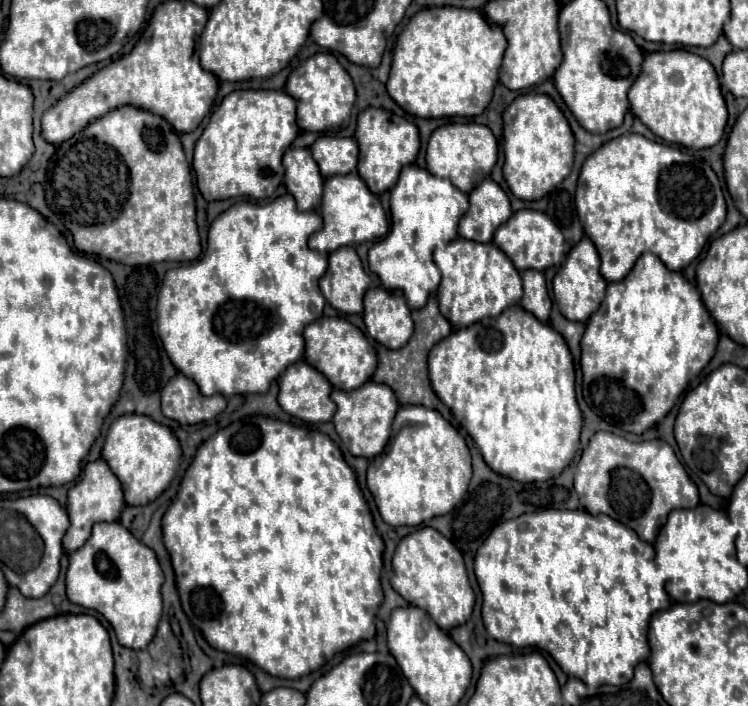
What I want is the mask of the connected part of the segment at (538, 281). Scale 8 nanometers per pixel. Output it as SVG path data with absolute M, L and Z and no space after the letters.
M526 270L522 274L522 282L524 282L524 296L520 300L520 306L538 320L548 322L552 300L548 296L544 274L538 270Z

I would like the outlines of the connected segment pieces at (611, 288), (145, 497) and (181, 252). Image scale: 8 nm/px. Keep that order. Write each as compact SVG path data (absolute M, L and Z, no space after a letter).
M644 254L624 280L608 284L606 298L586 322L586 332L580 342L582 396L592 412L608 424L630 434L644 434L674 408L690 382L712 360L716 346L718 326L704 308L700 292L680 272L668 270L658 256Z
M124 414L116 418L102 448L102 460L108 462L112 472L118 476L128 506L144 506L170 488L180 466L180 454L180 444L170 428L142 414Z
M122 106L94 120L74 138L56 146L44 180L46 202L62 224L70 230L74 246L88 256L102 256L120 264L148 266L152 260L190 262L200 256L200 238L196 228L196 206L192 194L192 176L178 134L172 126L142 108Z

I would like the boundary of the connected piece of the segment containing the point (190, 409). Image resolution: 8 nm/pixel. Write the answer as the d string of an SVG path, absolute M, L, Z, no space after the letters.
M176 374L162 390L162 414L180 424L198 424L210 420L224 408L224 396L202 396L198 386L184 374Z

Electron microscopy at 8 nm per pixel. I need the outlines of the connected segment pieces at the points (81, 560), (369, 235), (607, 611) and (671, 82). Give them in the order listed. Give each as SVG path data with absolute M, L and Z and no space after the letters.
M120 522L94 524L90 540L70 554L66 574L66 594L70 602L100 612L124 648L142 650L154 638L162 614L162 584L164 574L156 554L136 540Z
M358 174L332 176L324 182L324 198L320 206L320 216L324 220L324 226L320 232L310 236L308 246L324 256L342 246L354 246L360 242L384 238L388 232L386 214L380 200L368 190L368 186L364 184L364 180L360 180Z
M542 510L542 512L518 516L514 520L506 520L490 532L486 542L476 552L476 560L474 560L474 574L476 574L478 586L482 590L484 628L498 642L504 642L504 644L510 644L510 646L516 646L516 648L534 646L534 648L548 652L556 660L556 664L562 668L562 672L582 680L588 686L628 684L628 680L632 680L632 676L634 676L634 666L638 662L648 660L648 620L652 618L652 612L658 612L660 608L670 608L670 604L672 604L670 596L665 590L665 584L660 582L660 578L653 577L651 585L649 584L649 590L640 588L640 584L638 584L640 568L655 568L654 546L640 540L636 536L636 532L632 532L632 528L612 520L610 516L604 516L604 514L592 516L584 510Z
M652 52L644 58L642 72L628 92L630 110L656 136L692 150L716 146L724 134L728 112L714 66L692 52Z

